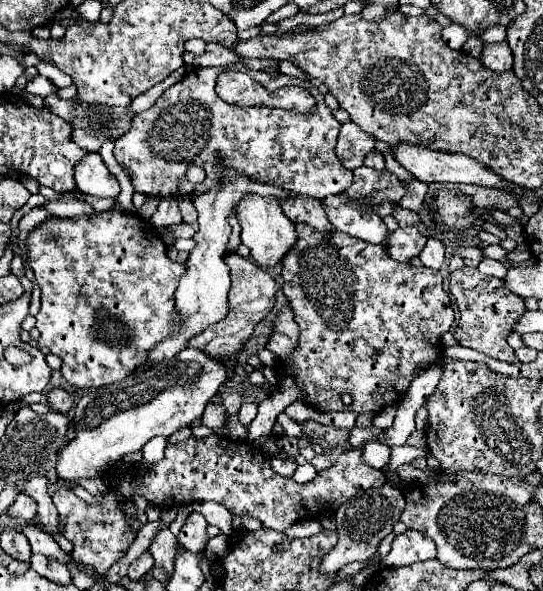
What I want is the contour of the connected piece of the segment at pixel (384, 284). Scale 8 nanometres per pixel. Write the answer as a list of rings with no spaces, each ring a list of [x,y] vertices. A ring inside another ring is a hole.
[[[307,224],[297,226],[297,244],[283,258],[283,292],[299,324],[299,344],[293,360],[281,360],[277,368],[277,394],[259,402],[257,418],[247,426],[249,440],[271,434],[279,412],[289,404],[303,400],[319,410],[355,410],[359,412],[357,426],[369,428],[371,420],[385,406],[395,404],[409,390],[413,370],[433,366],[441,356],[441,334],[447,332],[455,320],[451,298],[443,290],[443,276],[439,270],[415,268],[411,264],[395,262],[387,250],[377,244],[357,240],[349,234],[323,234]],[[351,394],[353,404],[345,408],[341,396]]]

